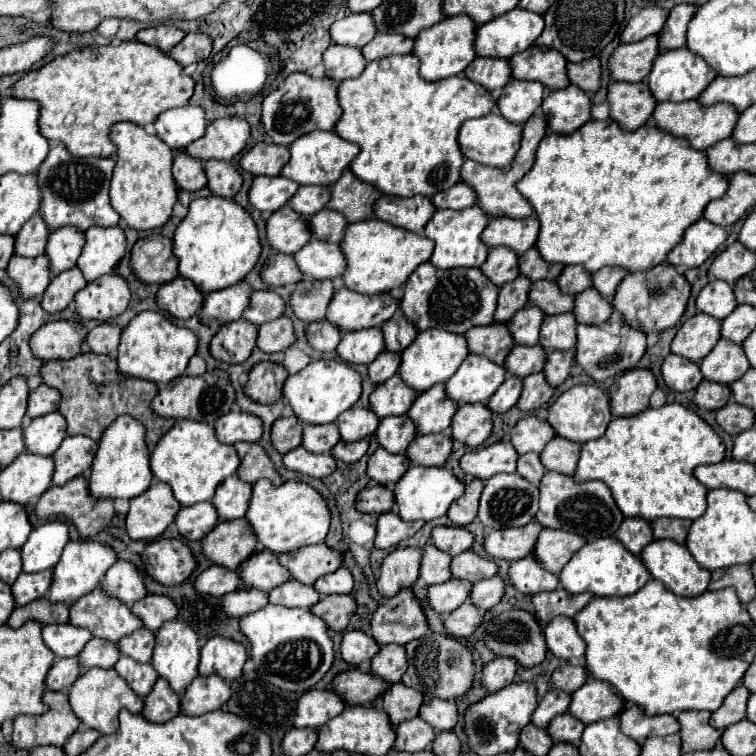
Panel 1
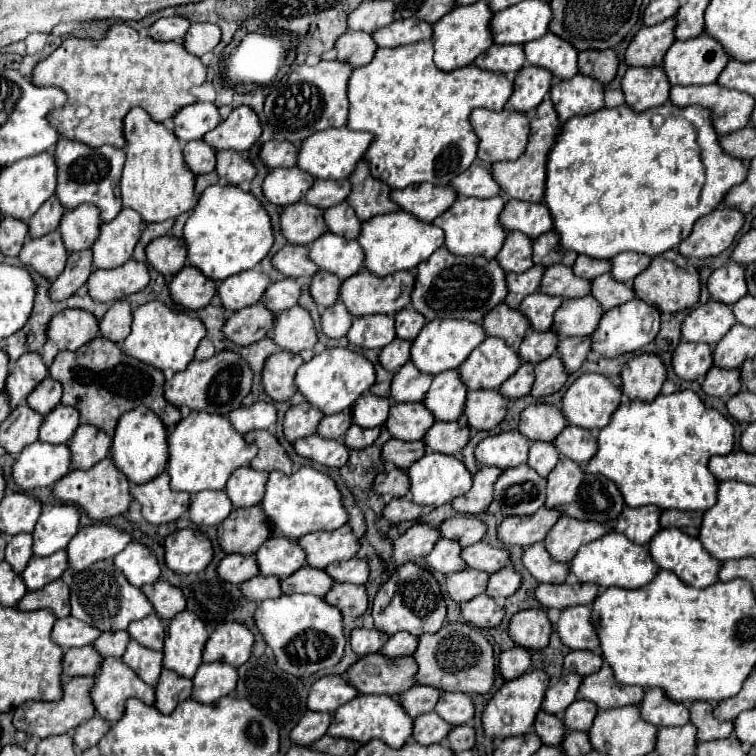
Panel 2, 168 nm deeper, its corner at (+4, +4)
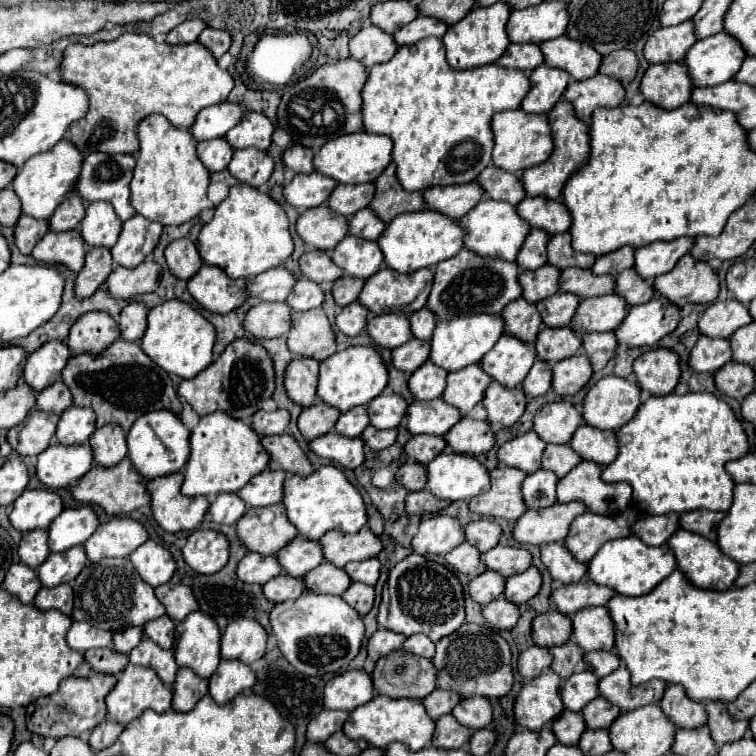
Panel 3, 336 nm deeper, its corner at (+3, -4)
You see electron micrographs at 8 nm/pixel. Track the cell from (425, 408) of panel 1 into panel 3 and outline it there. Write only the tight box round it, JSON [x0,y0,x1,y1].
[442,365,490,417]

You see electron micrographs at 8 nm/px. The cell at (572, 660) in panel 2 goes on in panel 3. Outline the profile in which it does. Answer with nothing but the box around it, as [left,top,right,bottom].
[584,651,620,677]

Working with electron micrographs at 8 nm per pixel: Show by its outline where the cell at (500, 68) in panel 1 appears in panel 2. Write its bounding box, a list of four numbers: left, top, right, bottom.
[475,45,525,73]

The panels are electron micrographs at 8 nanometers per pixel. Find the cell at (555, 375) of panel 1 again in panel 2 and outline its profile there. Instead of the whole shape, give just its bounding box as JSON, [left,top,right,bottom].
[557,337,591,373]

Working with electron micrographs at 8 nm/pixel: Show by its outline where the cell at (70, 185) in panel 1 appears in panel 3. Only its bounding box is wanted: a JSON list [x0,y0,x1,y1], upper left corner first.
[76,153,134,221]

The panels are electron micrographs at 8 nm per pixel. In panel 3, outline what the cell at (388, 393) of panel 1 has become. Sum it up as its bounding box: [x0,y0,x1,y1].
[408,361,446,401]

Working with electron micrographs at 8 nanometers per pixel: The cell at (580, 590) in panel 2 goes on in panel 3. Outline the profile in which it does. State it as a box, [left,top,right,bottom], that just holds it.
[550,581,614,617]

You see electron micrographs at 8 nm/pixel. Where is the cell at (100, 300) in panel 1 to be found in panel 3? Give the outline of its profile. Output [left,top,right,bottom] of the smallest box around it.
[104,261,160,301]

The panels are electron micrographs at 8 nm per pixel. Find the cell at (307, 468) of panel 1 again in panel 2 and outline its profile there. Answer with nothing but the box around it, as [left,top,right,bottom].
[295,433,349,467]

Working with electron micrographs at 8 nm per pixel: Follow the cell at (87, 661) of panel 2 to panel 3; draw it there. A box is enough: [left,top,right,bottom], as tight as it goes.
[84,649,128,675]

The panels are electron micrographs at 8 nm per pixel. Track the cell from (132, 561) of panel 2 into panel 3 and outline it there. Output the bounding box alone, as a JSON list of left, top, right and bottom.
[128,541,176,587]

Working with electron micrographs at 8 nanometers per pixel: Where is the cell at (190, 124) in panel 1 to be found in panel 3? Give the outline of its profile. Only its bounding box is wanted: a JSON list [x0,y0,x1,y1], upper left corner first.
[190,101,242,141]

